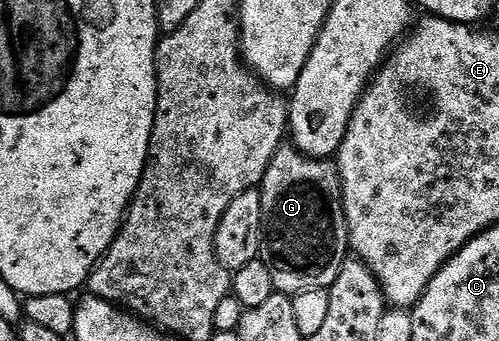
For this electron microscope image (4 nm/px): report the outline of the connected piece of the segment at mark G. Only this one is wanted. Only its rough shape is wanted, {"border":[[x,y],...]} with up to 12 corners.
{"border":[[295,145],[258,188],[277,292],[327,291],[349,258],[340,168]]}

